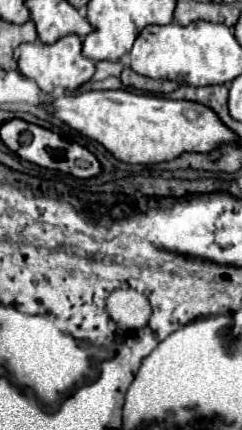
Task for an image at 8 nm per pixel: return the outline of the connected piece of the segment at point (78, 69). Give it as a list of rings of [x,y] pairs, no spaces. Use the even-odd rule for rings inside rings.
[[[76,34],[64,36],[64,38],[56,40],[54,44],[42,44],[42,42],[20,44],[18,50],[20,50],[18,70],[26,78],[32,78],[40,86],[40,90],[46,94],[54,92],[56,88],[76,90],[94,76],[94,60],[82,56],[82,42]]]

